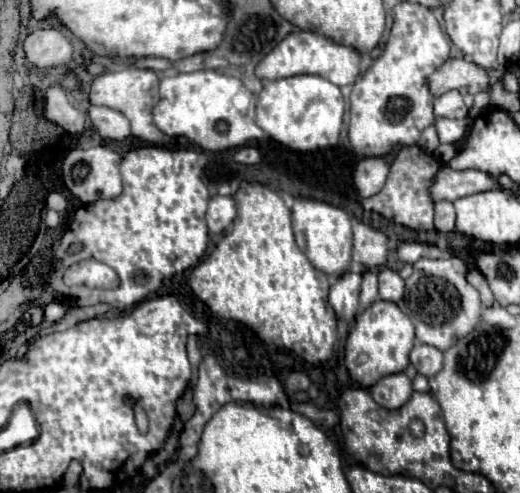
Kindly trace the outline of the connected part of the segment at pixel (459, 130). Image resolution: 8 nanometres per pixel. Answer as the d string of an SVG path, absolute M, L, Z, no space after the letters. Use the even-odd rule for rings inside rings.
M439 118L435 122L437 134L439 134L439 142L461 142L465 140L467 132L469 132L469 118L463 120L449 120L449 118Z

